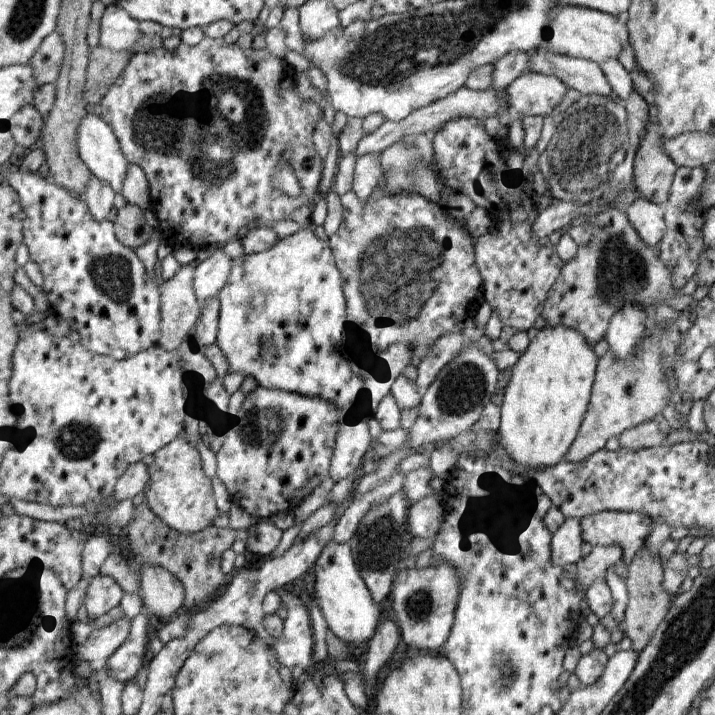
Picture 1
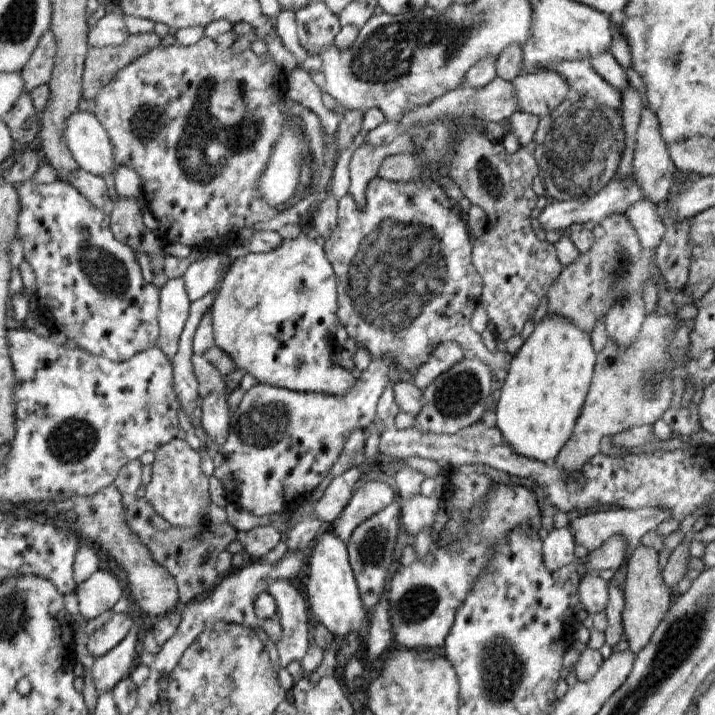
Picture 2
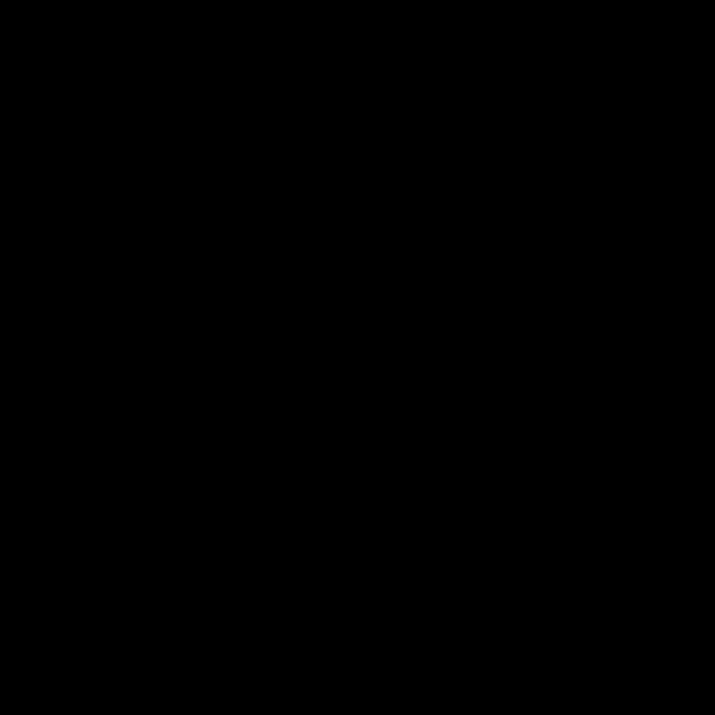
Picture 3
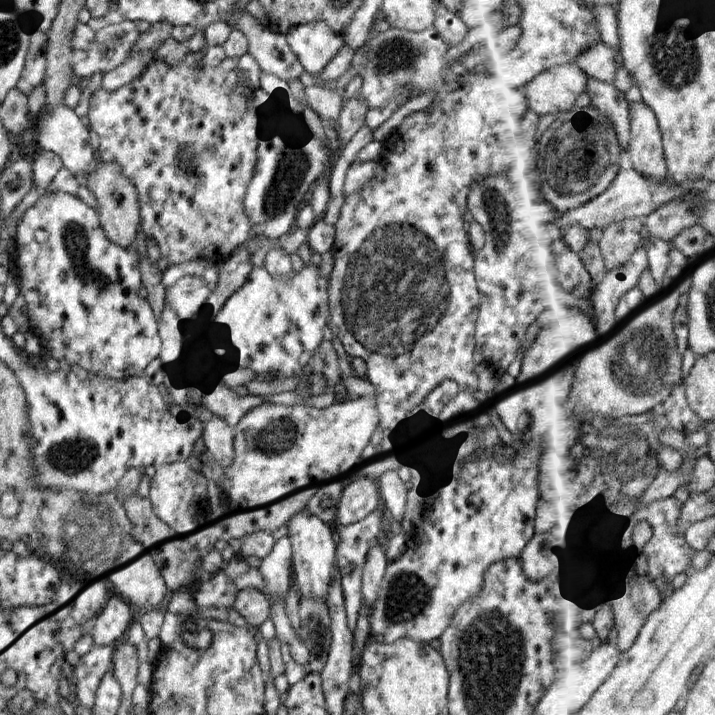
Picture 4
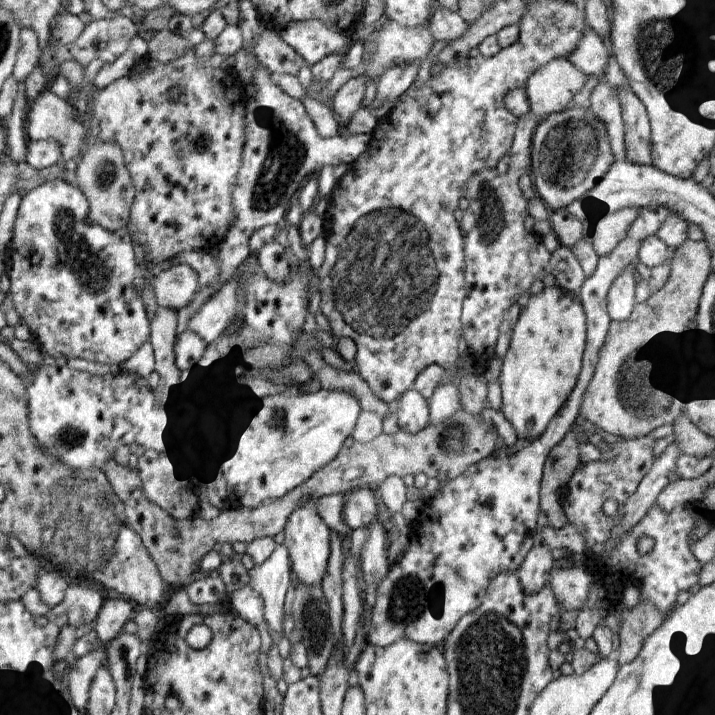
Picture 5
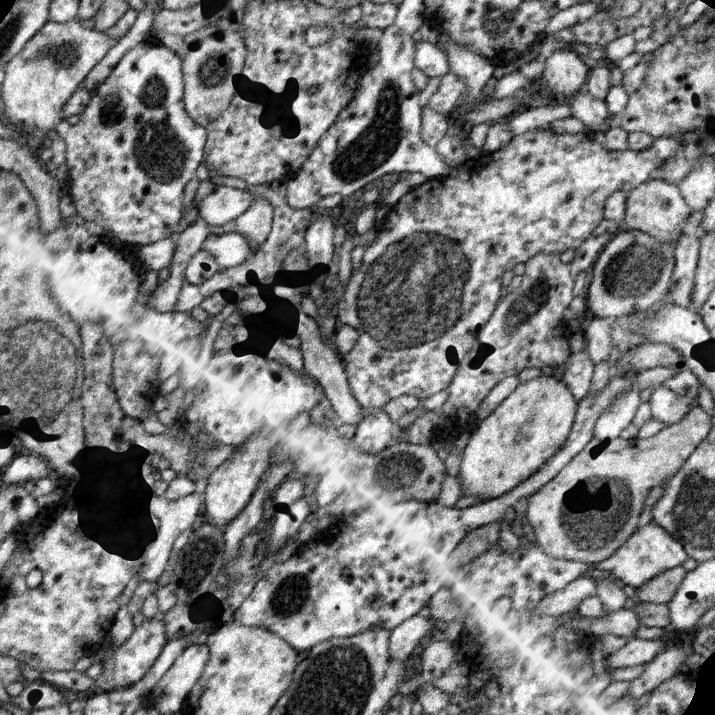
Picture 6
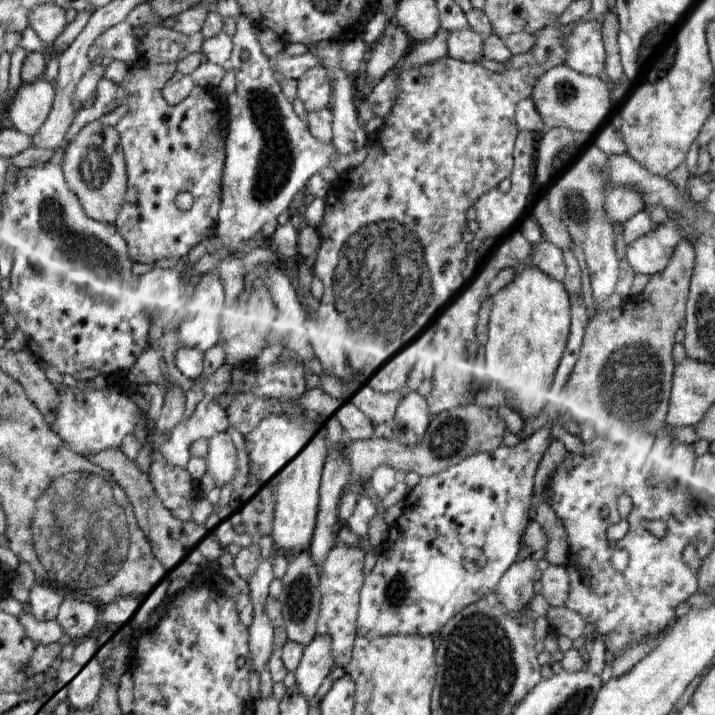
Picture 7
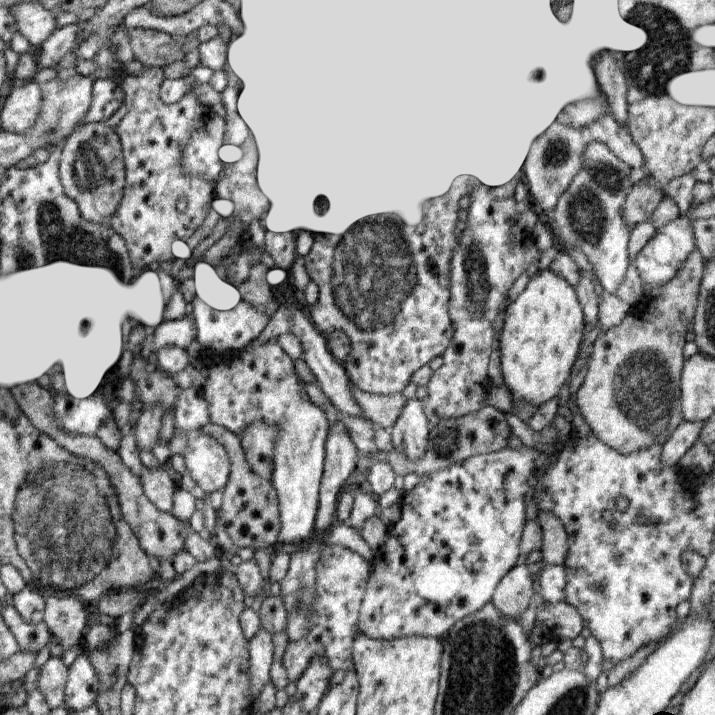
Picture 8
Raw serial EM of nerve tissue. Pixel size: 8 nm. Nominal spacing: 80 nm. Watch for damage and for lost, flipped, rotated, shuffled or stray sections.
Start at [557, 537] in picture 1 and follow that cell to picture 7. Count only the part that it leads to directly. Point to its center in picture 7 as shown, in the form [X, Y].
[517, 587]

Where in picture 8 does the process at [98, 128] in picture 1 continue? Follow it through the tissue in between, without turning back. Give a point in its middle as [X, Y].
[19, 114]

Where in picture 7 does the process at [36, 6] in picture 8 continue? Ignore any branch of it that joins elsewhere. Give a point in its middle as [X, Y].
[49, 19]

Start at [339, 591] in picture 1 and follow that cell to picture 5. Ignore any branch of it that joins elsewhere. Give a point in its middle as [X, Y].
[308, 538]

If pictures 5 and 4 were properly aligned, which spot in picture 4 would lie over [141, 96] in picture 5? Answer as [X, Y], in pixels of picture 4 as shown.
[143, 105]

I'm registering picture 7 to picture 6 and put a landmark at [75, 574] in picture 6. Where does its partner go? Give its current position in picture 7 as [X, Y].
[201, 676]

